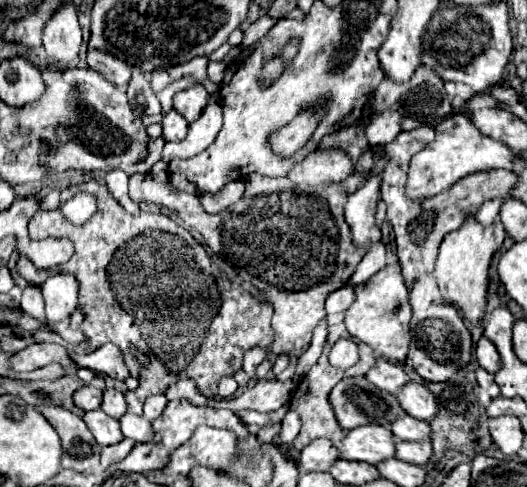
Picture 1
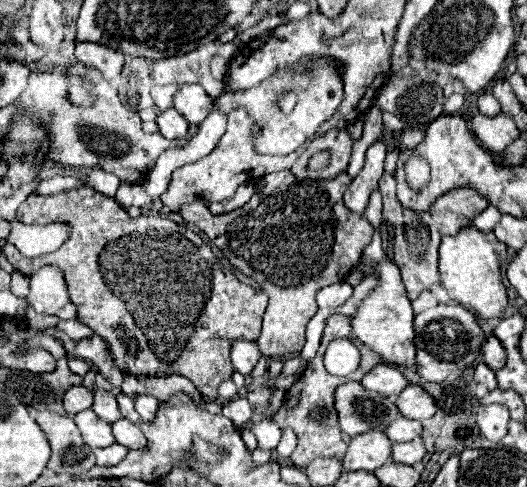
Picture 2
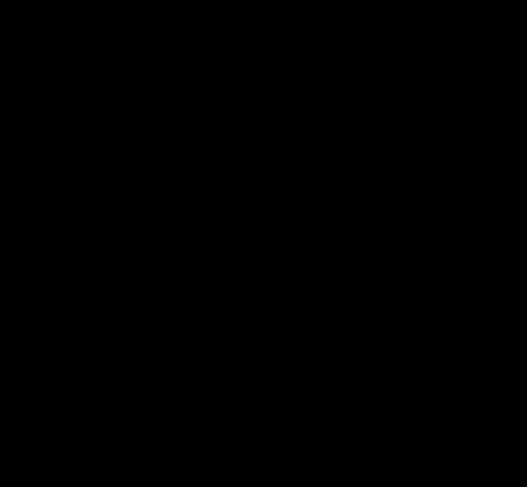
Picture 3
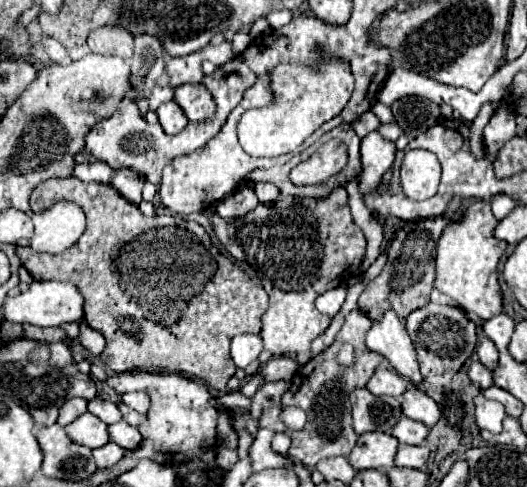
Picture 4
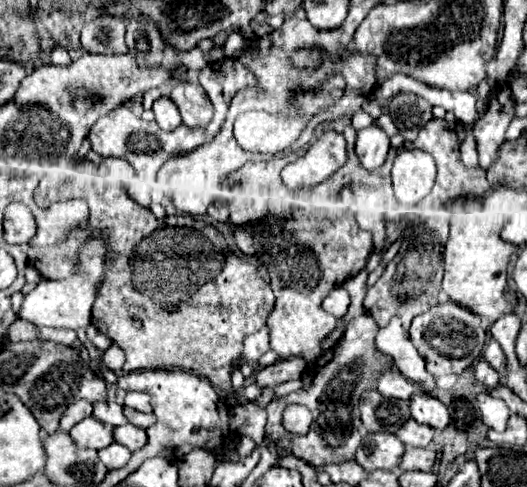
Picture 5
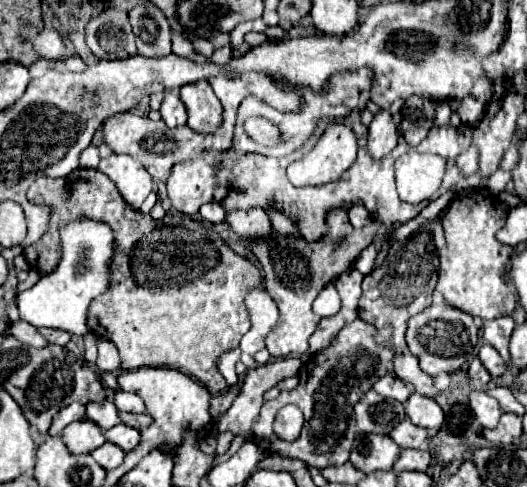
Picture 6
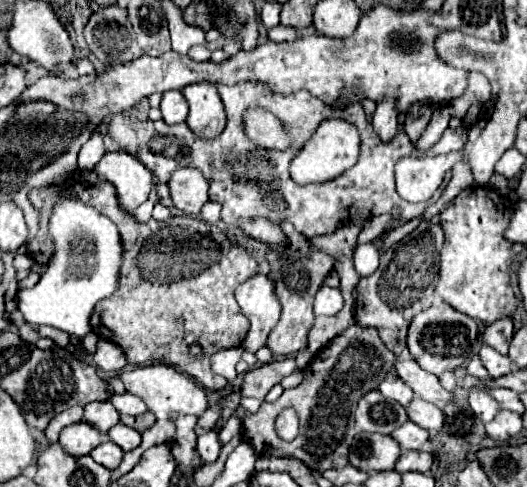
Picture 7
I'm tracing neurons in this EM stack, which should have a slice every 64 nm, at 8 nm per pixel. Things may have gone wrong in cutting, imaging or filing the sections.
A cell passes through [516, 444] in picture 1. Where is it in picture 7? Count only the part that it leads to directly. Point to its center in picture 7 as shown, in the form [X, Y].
[483, 403]

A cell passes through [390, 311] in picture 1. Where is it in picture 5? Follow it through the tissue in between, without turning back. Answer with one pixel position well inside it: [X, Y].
[392, 341]

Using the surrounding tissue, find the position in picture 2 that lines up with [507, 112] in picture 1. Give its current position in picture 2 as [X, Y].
[500, 114]

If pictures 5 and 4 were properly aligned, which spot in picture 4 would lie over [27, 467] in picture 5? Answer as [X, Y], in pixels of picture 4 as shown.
[21, 467]

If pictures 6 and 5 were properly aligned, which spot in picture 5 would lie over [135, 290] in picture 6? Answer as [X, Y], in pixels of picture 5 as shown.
[141, 290]

